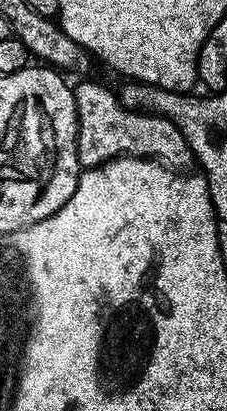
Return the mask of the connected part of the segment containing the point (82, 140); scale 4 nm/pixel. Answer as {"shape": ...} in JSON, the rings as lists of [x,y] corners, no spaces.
{"shape":[[[83,82],[74,87],[75,107],[79,121],[77,136],[77,156],[83,168],[101,166],[113,158],[130,156],[149,158],[171,168],[187,168],[192,165],[193,155],[185,136],[168,118],[162,114],[130,110],[119,103],[118,97],[111,94],[99,82]]]}

